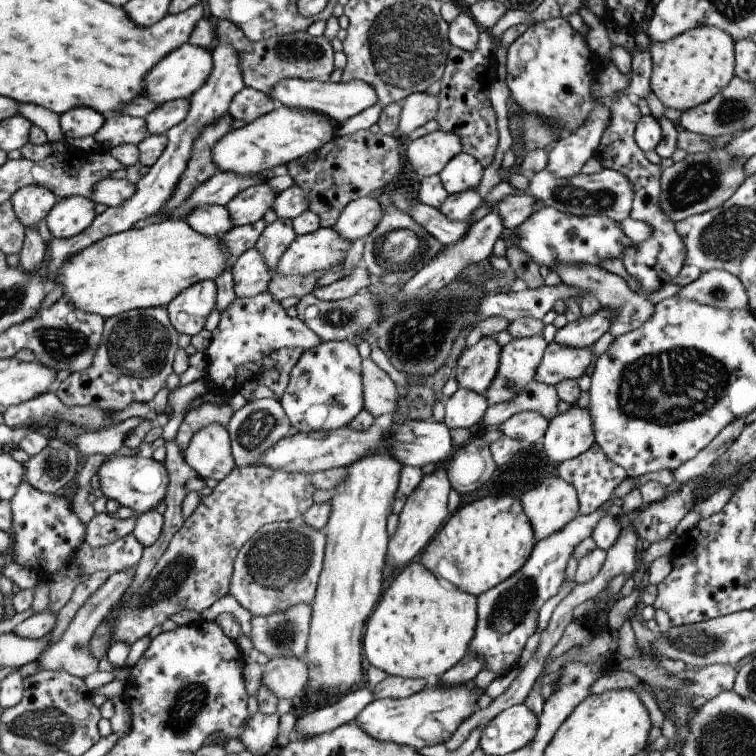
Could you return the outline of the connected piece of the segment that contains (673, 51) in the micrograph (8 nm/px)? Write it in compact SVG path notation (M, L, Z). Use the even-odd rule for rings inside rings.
M643 18L636 24L636 29L645 31L649 42L647 49L652 62L649 88L664 108L682 113L699 106L725 88L734 77L734 40L726 32L701 25L662 43L649 38L647 23L647 19Z

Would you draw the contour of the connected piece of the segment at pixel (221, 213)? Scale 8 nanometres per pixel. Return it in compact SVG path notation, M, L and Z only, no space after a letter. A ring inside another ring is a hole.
M200 204L184 216L187 226L202 235L225 234L231 227L227 209L221 205Z

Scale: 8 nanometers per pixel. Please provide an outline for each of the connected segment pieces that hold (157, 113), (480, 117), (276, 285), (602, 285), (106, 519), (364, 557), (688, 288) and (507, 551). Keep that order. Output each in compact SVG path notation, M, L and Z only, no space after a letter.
M188 99L165 101L144 116L149 135L164 135L187 116Z
M481 30L476 47L467 52L457 47L450 47L442 74L441 87L436 94L438 109L435 120L438 129L452 132L460 138L461 152L471 155L483 168L491 164L493 153L497 148L497 130L495 116L489 104L488 93L494 86L488 75L495 70L494 52L498 41L487 30Z
M320 273L319 275L307 275L307 276L303 276L303 275L277 275L277 274L273 274L273 276L271 277L271 280L268 282L268 285L266 286L266 292L265 293L269 293L277 302L280 302L280 300L286 299L286 298L300 298L303 297L304 295L306 295L307 293L309 293L315 286L315 281L317 278L319 278L319 276L321 276Z
M557 263L552 270L560 278L561 283L585 290L587 295L597 299L601 307L614 312L614 321L608 328L609 334L614 338L639 328L639 325L650 317L654 309L654 304L645 295L631 291L623 278L605 271L599 265Z
M109 512L95 513L86 523L84 540L91 548L107 546L132 532L139 516L126 519L114 518Z
M375 449L373 453L360 458L347 466L347 476L335 488L330 502L330 513L324 528L326 543L324 558L320 570L316 591L310 603L310 621L306 636L306 654L304 660L308 663L307 686L311 690L325 690L325 688L339 688L335 694L345 694L353 686L364 683L364 669L366 666L362 656L362 634L364 624L374 609L375 604L385 586L382 568L386 562L386 520L392 513L392 502L398 486L400 466L394 457L384 449Z
M709 269L693 282L680 286L677 297L725 310L749 310L740 280L723 269Z
M483 497L459 507L450 516L422 548L419 563L444 584L479 596L517 572L536 541L519 499Z

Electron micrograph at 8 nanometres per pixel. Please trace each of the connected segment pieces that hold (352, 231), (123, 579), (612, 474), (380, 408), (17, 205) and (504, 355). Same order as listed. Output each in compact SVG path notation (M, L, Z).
M374 196L359 197L343 207L333 228L345 240L363 239L377 226L382 214L382 206Z
M130 568L119 573L110 574L101 586L94 590L87 600L77 609L73 615L69 626L64 630L62 637L54 644L49 644L45 652L41 653L37 660L40 670L45 671L67 671L74 677L83 679L97 670L97 662L88 651L87 642L91 638L93 631L99 623L108 616L108 613L118 604L123 591L131 582L134 568Z
M595 442L579 456L560 463L557 466L557 472L565 482L571 483L576 488L578 513L582 515L593 512L597 507L600 507L612 496L614 488L627 477L627 473L620 466L612 463Z
M369 358L361 361L364 409L373 417L394 414L399 394L389 376L381 371Z
M32 183L17 189L9 199L15 216L25 227L35 227L57 202L58 198L43 185Z
M539 335L513 339L501 347L495 376L483 392L489 405L512 401L529 384L546 346Z

